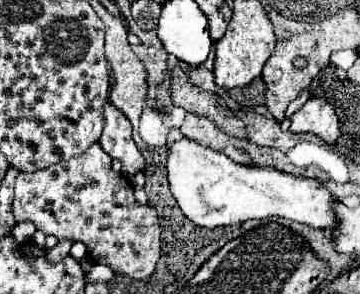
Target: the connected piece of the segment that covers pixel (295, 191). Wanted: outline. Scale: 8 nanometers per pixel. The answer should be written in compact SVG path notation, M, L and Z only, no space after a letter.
M182 139L168 149L166 169L172 195L194 225L214 229L278 215L322 231L334 231L338 227L338 217L334 215L336 197L318 179L294 177L272 167L244 167L224 153L190 139Z

